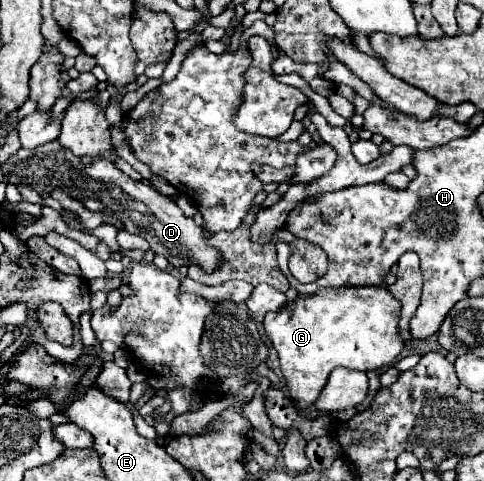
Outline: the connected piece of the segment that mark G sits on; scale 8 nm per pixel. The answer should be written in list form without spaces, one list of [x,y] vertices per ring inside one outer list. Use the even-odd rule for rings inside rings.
[[[404,253],[398,261],[396,283],[388,285],[388,289],[382,285],[320,287],[311,295],[299,295],[296,301],[286,303],[278,311],[266,313],[264,331],[278,351],[280,369],[292,399],[300,407],[314,405],[328,375],[336,367],[350,367],[368,373],[394,363],[404,349],[404,341],[412,341],[408,323],[420,305],[420,293],[420,259],[416,253]],[[398,321],[402,337],[398,337]]]

